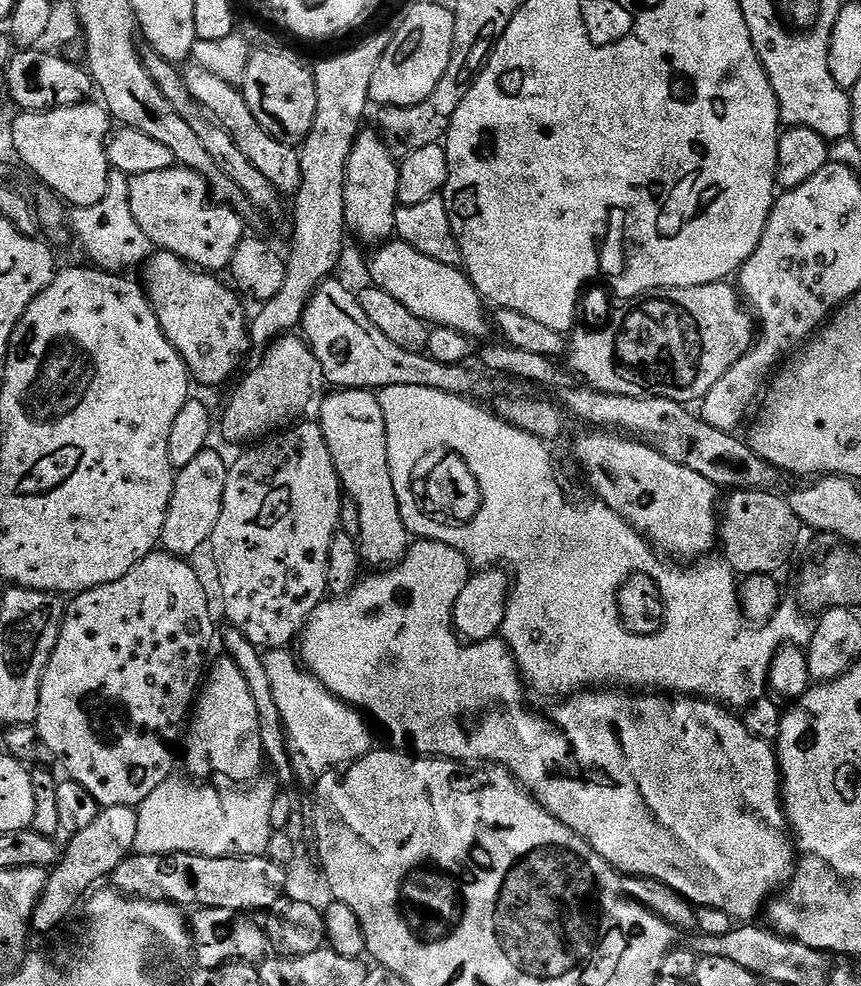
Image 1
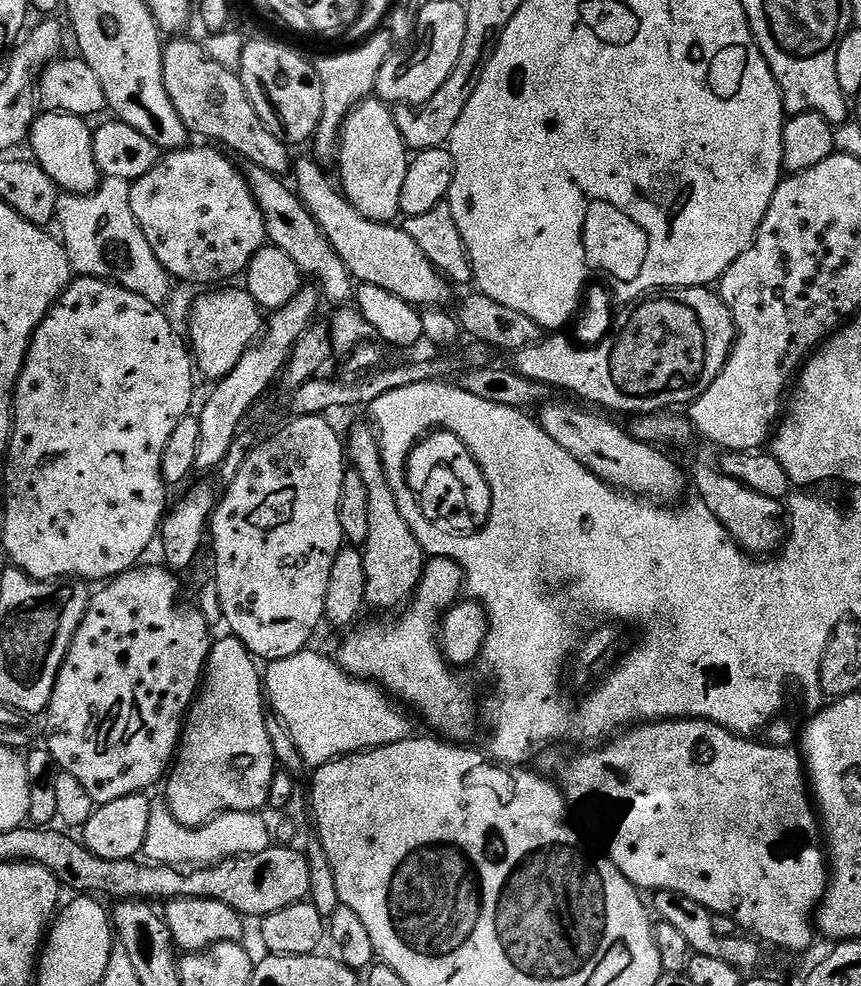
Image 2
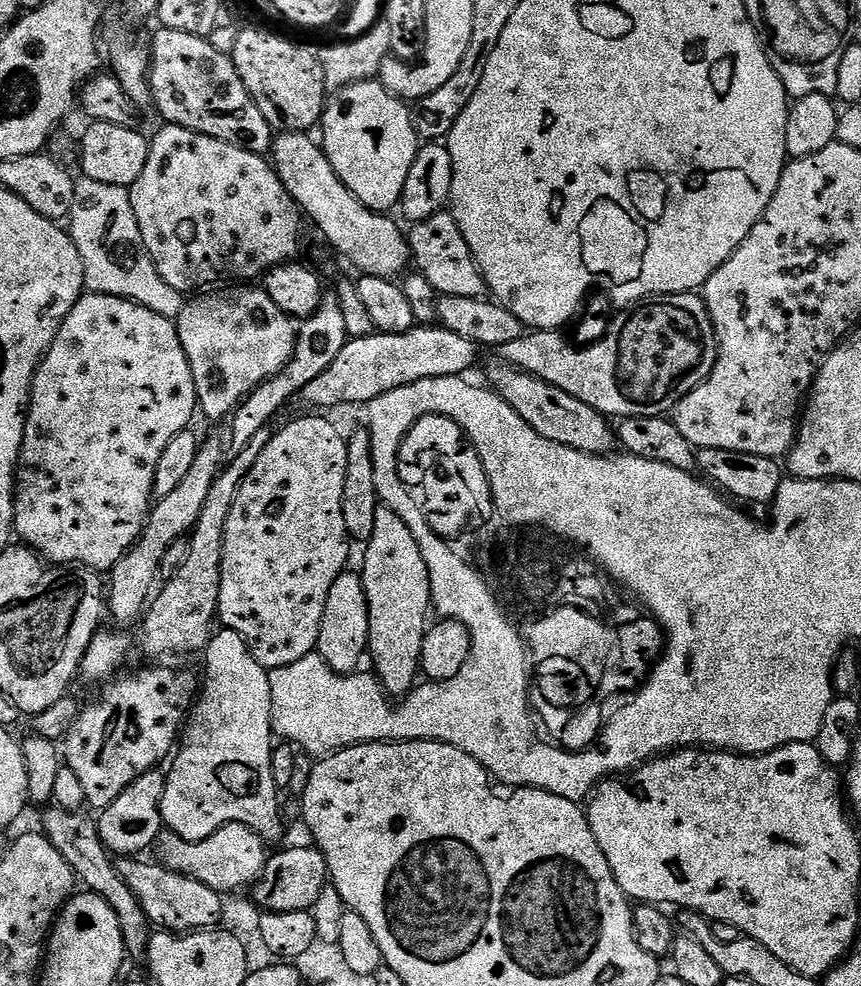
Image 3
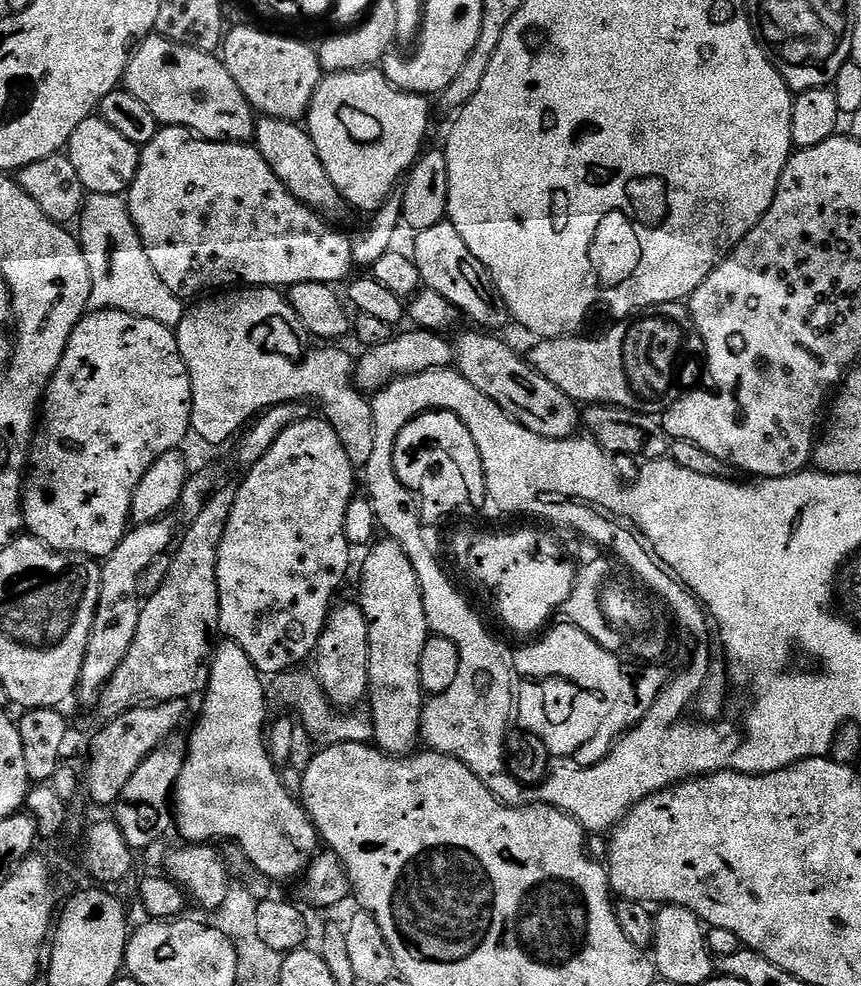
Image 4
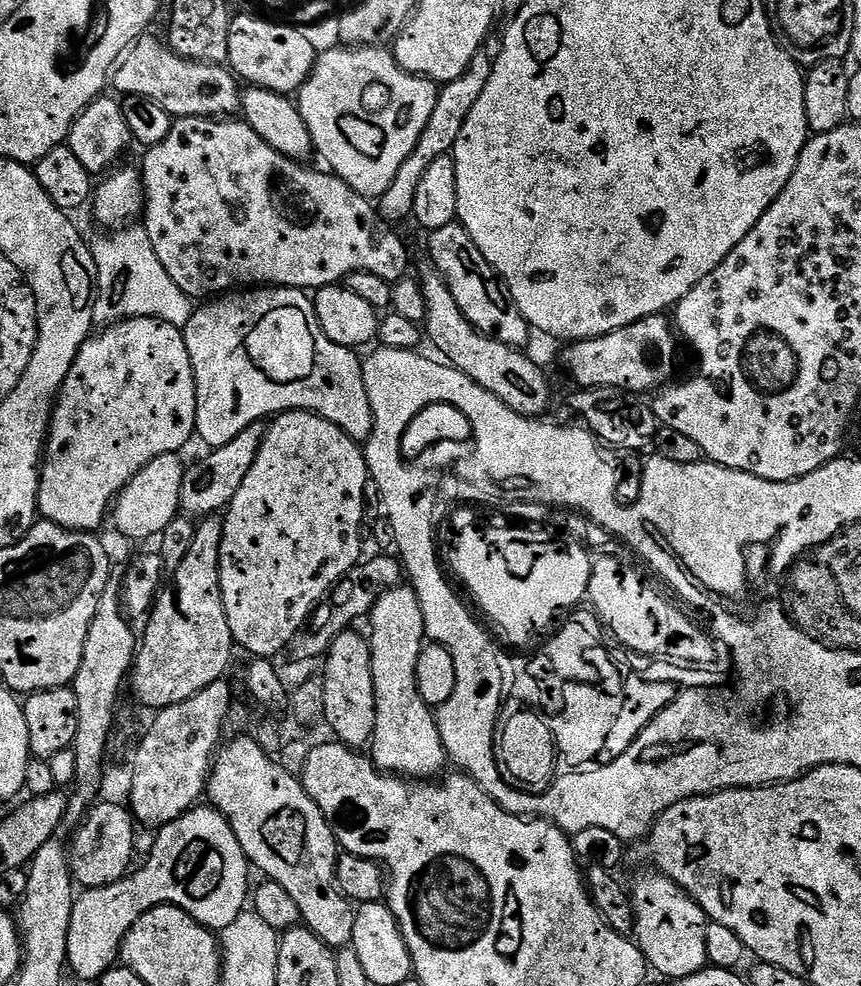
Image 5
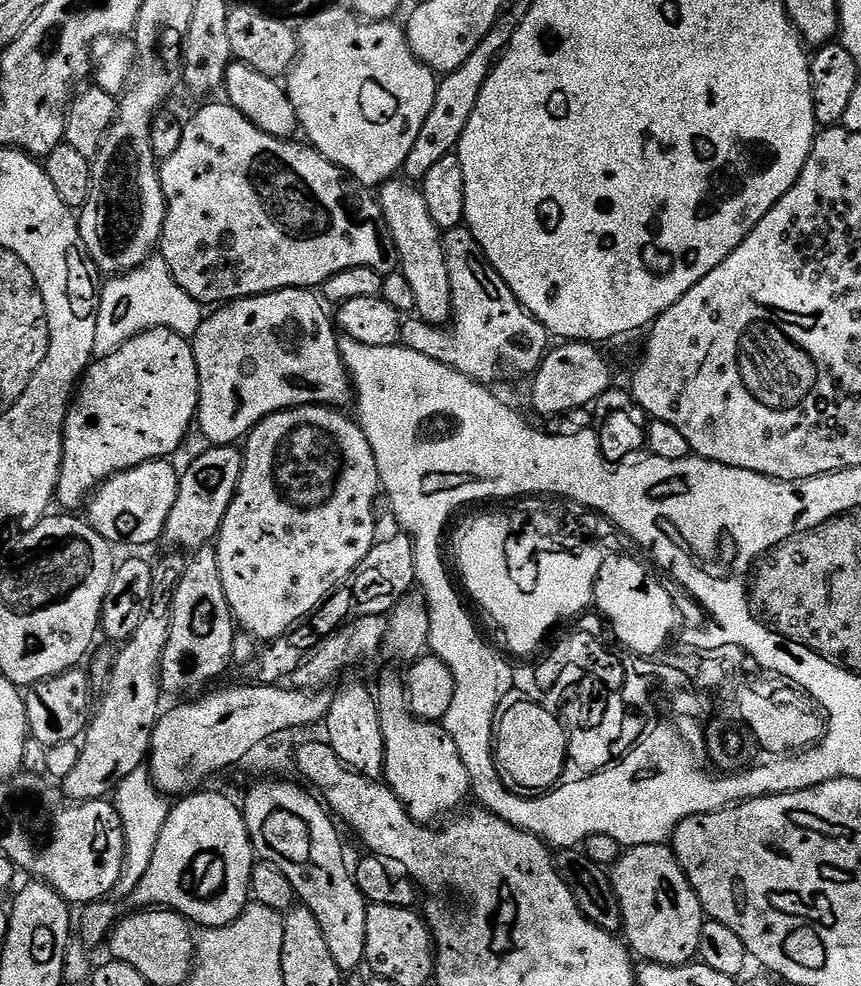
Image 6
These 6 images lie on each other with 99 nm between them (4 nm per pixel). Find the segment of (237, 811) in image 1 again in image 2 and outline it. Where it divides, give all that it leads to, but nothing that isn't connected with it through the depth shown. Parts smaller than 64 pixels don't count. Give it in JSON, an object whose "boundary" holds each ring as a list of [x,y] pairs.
{"boundary":[[[166,806],[153,807],[150,814],[150,830],[146,834],[143,855],[151,863],[165,866],[207,866],[230,860],[237,856],[253,856],[265,852],[270,846],[268,840],[268,824],[263,820],[263,815],[255,812],[226,812],[216,817],[215,820],[204,824],[201,828],[187,828],[172,817],[172,811]]]}

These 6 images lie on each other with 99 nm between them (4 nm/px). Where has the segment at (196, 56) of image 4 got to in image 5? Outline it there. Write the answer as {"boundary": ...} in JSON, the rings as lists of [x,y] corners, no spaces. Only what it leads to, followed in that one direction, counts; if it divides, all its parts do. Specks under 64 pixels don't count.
{"boundary":[[[145,34],[124,53],[110,76],[110,84],[124,96],[141,96],[150,98],[150,102],[158,102],[162,110],[166,110],[174,118],[181,116],[207,116],[209,118],[232,118],[240,112],[241,85],[237,77],[227,67],[218,64],[207,64],[197,60],[187,60],[173,52],[167,43],[158,41],[152,34]]]}

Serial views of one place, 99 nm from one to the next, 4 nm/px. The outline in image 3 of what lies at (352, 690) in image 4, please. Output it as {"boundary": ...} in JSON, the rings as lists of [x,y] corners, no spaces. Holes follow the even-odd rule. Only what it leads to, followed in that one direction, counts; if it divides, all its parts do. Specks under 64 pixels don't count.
{"boundary":[[[346,570],[335,579],[327,594],[326,610],[323,611],[322,626],[319,630],[317,653],[338,673],[351,675],[361,667],[369,642],[369,604],[363,577]],[[360,664],[360,665],[359,665]]]}

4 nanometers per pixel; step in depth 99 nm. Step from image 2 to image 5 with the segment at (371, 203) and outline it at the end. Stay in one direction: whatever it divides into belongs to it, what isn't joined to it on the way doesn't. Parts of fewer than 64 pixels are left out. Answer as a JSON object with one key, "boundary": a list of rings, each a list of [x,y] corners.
{"boundary":[[[337,46],[329,48],[327,52],[321,52],[316,57],[316,64],[312,68],[312,73],[308,76],[308,81],[303,84],[298,93],[298,103],[300,105],[300,113],[306,122],[306,126],[310,130],[310,138],[312,139],[312,147],[315,155],[321,156],[325,160],[327,167],[331,169],[335,175],[340,177],[342,182],[346,182],[358,194],[369,198],[379,198],[386,194],[390,188],[390,184],[394,182],[395,175],[401,169],[402,164],[410,158],[411,152],[414,150],[423,130],[430,122],[430,116],[434,111],[438,88],[431,80],[427,80],[425,76],[415,76],[406,70],[402,70],[402,66],[398,66],[395,56],[384,46]]]}

